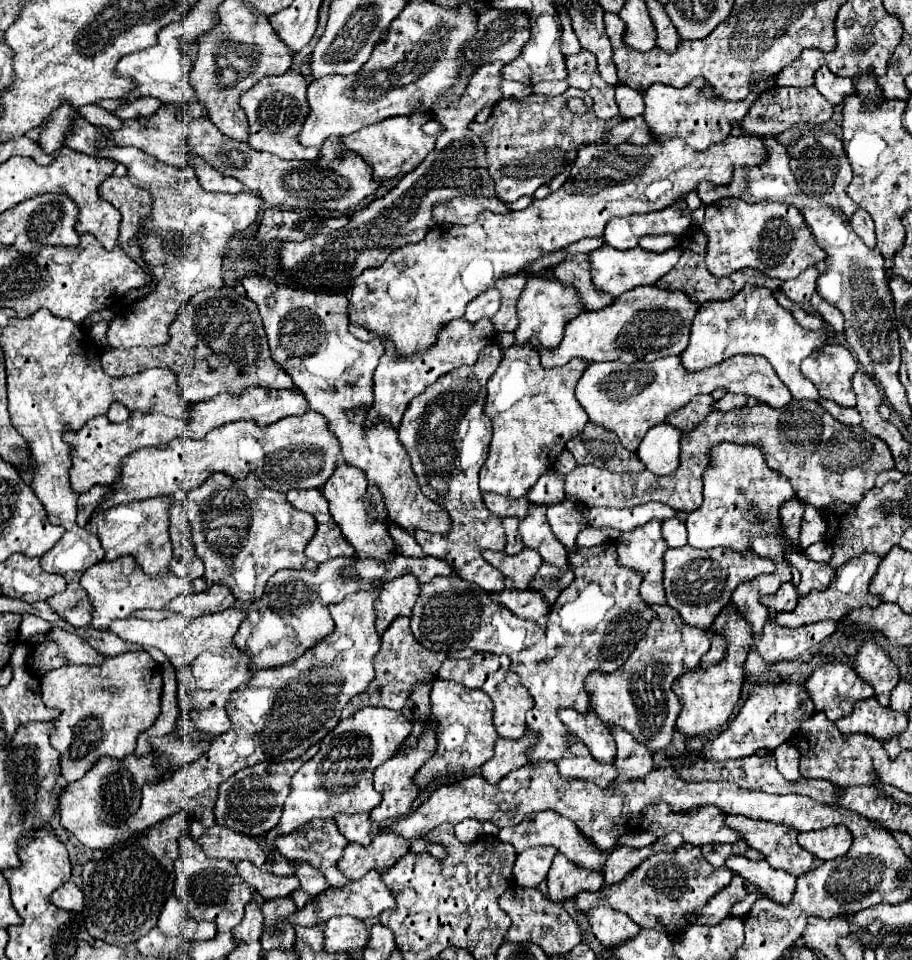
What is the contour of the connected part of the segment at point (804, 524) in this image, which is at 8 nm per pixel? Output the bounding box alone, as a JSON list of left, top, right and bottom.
[799,506,827,548]

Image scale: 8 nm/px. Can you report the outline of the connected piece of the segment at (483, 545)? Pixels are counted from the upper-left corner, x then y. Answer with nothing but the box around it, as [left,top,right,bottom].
[397,342,505,592]

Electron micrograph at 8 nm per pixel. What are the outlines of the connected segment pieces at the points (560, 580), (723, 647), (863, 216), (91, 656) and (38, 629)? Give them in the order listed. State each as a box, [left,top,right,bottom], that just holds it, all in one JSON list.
[[529,564,573,604],[697,634,727,668],[851,208,875,248],[49,628,105,664],[19,614,51,640]]

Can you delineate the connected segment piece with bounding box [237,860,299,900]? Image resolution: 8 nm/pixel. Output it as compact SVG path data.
M239 862L237 864L239 876L251 886L255 888L265 900L275 900L275 898L289 898L297 888L299 888L299 880L297 876L291 878L283 878L283 876L275 876L271 872L265 872L263 868L257 868L249 862Z

